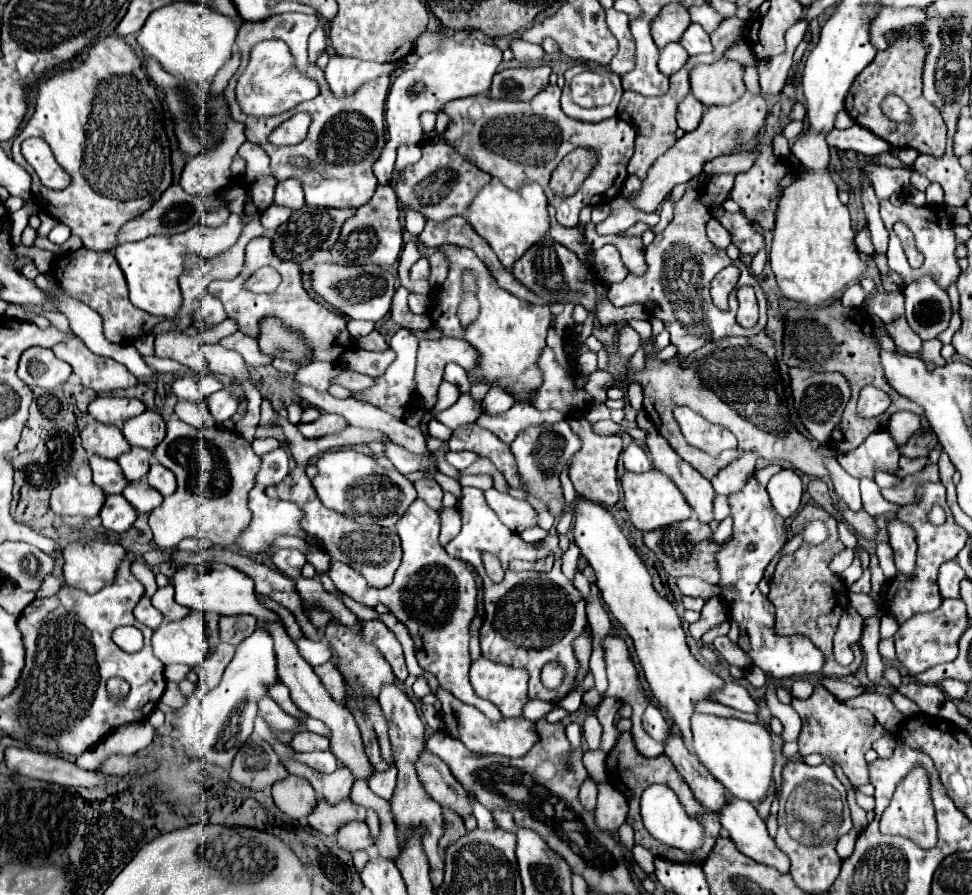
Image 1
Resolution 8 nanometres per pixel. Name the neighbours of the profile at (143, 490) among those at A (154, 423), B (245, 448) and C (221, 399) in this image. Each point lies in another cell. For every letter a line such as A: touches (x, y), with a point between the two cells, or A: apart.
A: apart
B: touches (158, 506)
C: apart

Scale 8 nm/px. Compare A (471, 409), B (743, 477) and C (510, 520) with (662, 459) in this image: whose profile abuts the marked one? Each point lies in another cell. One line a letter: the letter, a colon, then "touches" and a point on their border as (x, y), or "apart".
A: apart
B: touches (713, 487)
C: apart

